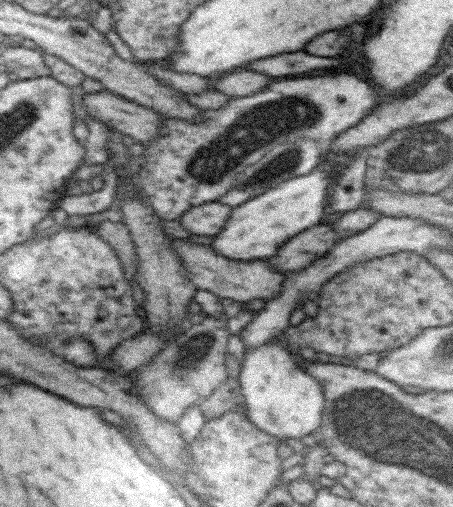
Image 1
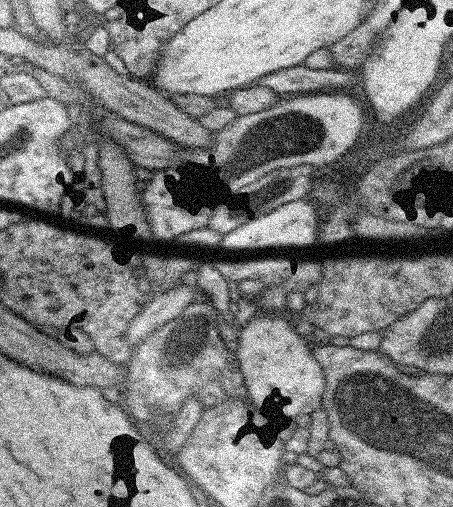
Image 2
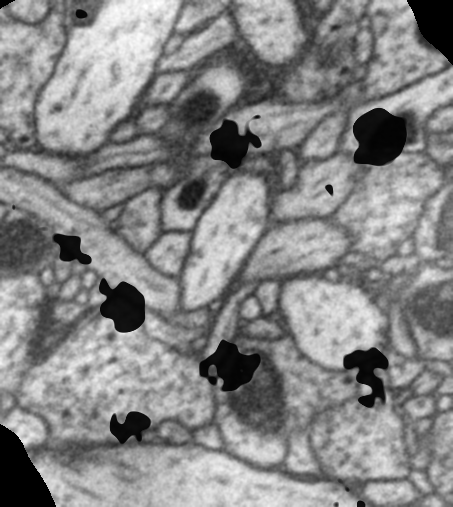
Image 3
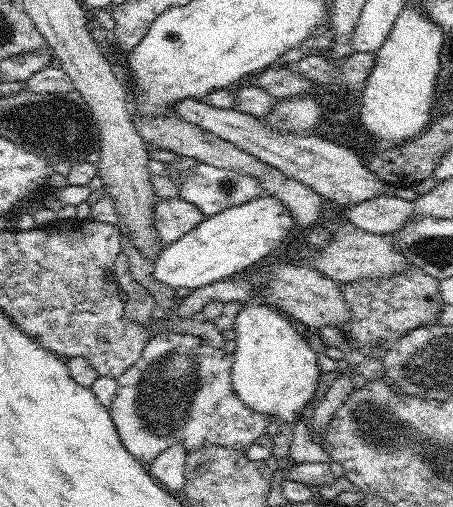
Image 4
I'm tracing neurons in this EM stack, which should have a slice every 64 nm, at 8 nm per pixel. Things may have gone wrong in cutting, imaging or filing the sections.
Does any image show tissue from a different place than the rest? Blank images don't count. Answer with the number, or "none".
none

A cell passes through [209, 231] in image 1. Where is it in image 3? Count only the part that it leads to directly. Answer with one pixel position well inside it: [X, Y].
[168, 254]

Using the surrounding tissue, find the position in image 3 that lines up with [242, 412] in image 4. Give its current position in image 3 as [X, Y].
[331, 374]

